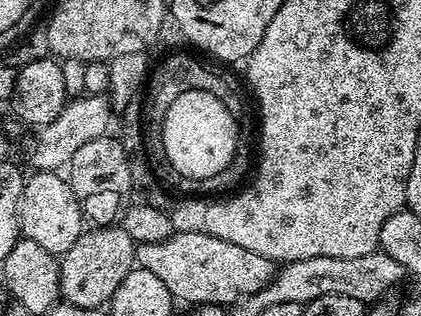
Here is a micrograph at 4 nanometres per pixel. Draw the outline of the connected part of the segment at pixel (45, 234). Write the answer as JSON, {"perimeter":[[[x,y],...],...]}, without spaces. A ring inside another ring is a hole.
{"perimeter":[[[34,171],[25,181],[21,192],[21,205],[17,211],[19,232],[22,237],[58,258],[64,256],[81,237],[83,217],[81,207],[71,190],[68,179],[60,171]]]}

